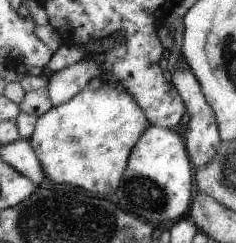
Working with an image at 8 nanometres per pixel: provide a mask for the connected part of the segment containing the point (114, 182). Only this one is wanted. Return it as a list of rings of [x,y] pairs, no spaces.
[[[85,87],[67,103],[53,106],[37,118],[29,143],[43,173],[54,183],[67,183],[95,196],[113,198],[131,149],[148,126],[145,111],[125,87]]]

